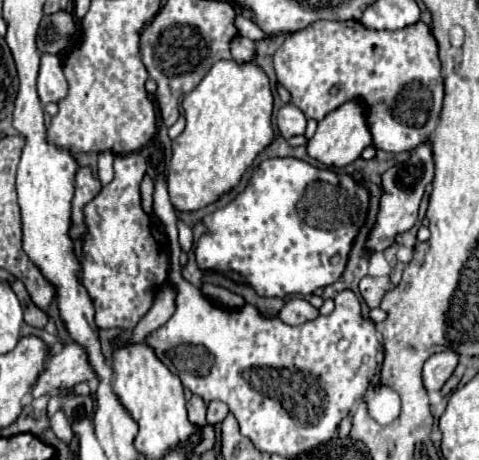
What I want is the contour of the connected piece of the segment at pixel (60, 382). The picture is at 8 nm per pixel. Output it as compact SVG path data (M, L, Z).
M77 343L65 345L57 355L51 355L45 371L39 375L31 395L41 397L51 393L51 389L73 389L81 381L91 381L95 373L87 363L87 355Z

